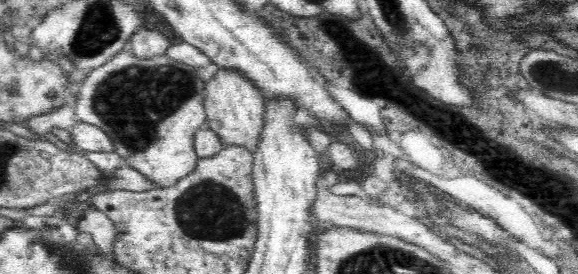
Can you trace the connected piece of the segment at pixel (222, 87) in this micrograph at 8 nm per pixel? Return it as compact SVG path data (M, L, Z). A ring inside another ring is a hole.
M219 68L219 72L213 76L211 82L206 82L204 85L205 102L204 108L206 112L206 123L209 129L215 131L221 139L223 146L230 145L243 145L251 150L254 154L255 146L259 140L259 134L263 126L263 114L265 107L264 95L259 91L258 86L255 86L251 78L245 77L241 71L231 68Z

